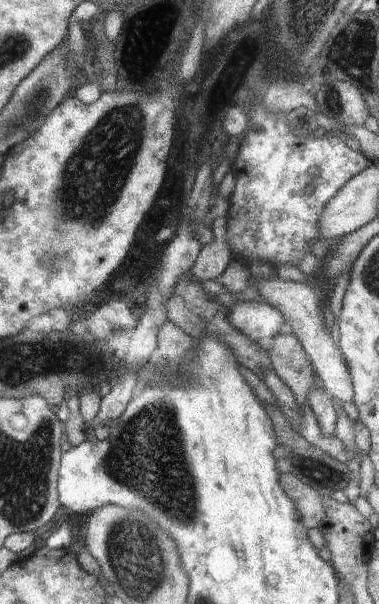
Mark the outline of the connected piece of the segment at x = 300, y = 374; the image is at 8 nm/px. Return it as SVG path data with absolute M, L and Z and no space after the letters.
M285 329L274 338L272 349L268 352L271 368L294 393L297 404L300 405L307 398L310 386L314 384L314 370L297 337Z

